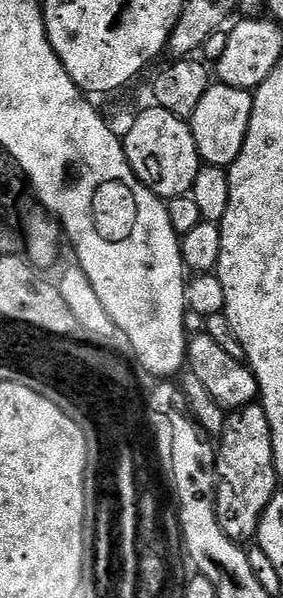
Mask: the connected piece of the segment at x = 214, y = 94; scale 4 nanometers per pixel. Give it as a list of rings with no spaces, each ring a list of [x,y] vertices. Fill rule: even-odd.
[[[221,82],[211,83],[204,98],[200,98],[200,106],[196,106],[193,116],[188,120],[202,164],[229,169],[236,162],[248,134],[248,122],[252,118],[253,109],[254,97],[247,89]]]

